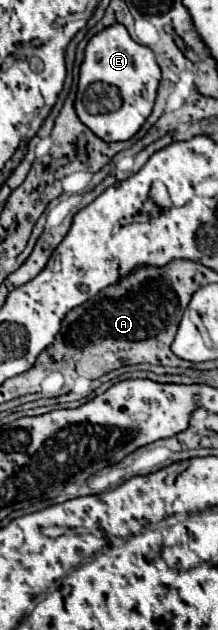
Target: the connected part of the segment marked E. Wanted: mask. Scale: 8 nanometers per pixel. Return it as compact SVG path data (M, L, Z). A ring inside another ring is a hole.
M119 23L111 25L101 33L97 33L85 49L77 101L75 101L77 115L103 141L109 143L127 141L143 127L143 123L151 115L159 81L161 81L161 69L155 61L153 51L145 45L135 43L123 25ZM95 85L97 85L97 95L95 95ZM111 89L117 89L119 97L115 97L115 91ZM101 93L105 99L99 97Z

